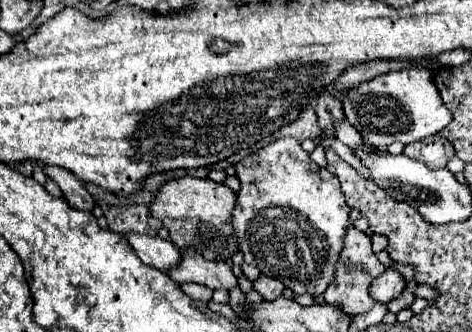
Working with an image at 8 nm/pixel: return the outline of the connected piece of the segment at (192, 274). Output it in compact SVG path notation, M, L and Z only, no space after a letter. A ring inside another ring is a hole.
M184 252L182 264L178 268L172 268L168 276L178 284L196 282L212 290L218 290L218 288L232 290L238 286L238 280L228 264L202 260L202 256L194 256L194 252Z

